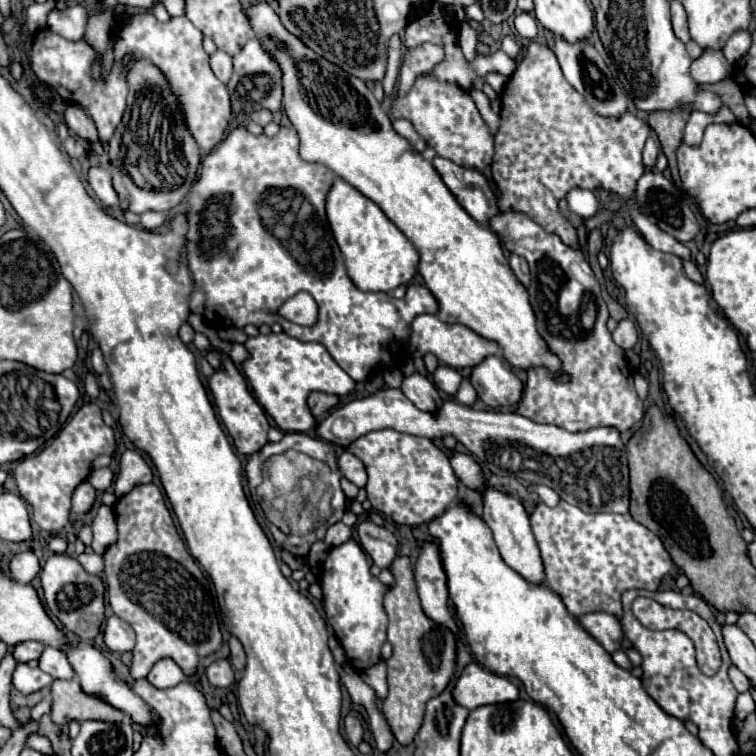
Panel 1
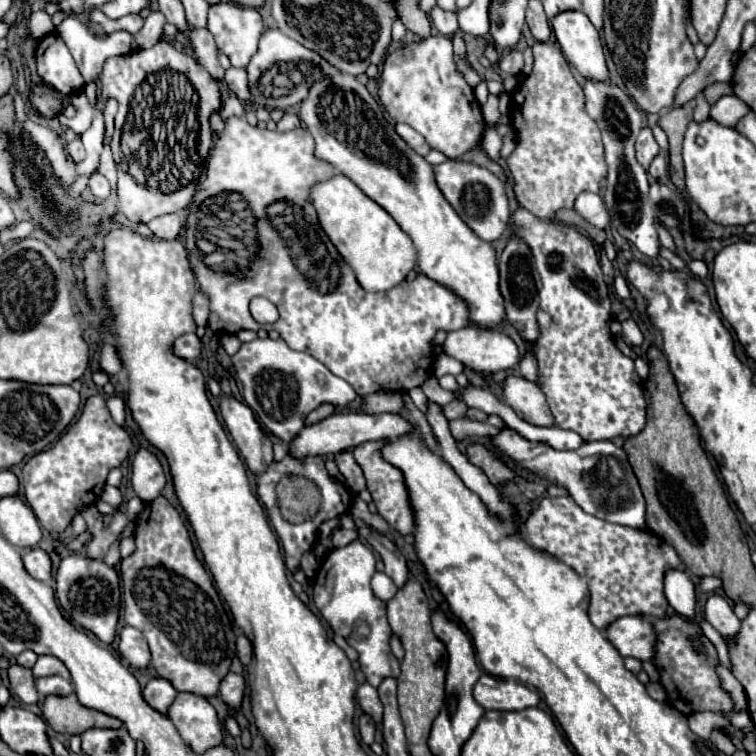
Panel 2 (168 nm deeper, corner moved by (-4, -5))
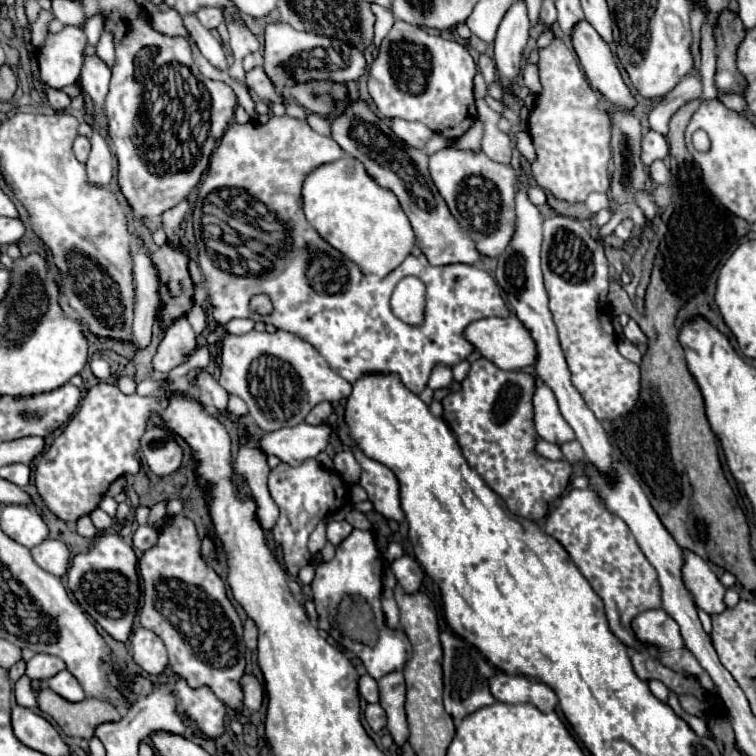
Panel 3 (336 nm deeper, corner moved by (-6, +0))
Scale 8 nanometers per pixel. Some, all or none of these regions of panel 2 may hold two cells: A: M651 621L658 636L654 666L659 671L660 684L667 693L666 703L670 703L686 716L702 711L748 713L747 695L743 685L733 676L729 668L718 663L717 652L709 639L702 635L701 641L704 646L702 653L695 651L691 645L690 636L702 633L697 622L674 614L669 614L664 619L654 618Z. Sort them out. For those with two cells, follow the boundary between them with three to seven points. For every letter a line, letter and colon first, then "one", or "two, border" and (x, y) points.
A: two, border (718, 663), (714, 667), (714, 671), (718, 677), (720, 687), (732, 701), (733, 710)

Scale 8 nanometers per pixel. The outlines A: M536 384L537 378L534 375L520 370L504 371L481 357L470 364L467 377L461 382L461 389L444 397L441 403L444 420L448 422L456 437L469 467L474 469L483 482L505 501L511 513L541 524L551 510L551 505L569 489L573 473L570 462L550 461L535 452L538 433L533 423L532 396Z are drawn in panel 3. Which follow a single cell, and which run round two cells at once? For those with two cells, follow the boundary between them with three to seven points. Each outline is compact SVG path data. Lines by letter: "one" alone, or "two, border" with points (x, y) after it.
A: one

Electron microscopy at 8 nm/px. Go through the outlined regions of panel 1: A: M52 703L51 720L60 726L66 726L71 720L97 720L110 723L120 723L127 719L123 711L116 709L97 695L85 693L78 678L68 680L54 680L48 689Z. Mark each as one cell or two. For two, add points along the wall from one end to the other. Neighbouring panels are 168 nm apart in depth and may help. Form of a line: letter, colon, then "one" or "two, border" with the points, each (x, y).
A: one

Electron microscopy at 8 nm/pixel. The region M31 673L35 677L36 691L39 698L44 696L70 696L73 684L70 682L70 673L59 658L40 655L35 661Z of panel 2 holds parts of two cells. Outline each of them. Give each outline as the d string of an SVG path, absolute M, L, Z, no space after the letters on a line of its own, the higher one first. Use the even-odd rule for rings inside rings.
M38 656L35 665L30 669L35 678L57 675L70 679L70 673L67 671L65 664L55 656Z
M46 676L35 678L36 691L39 698L44 696L70 696L73 691L73 684L70 679L62 678L61 676Z

